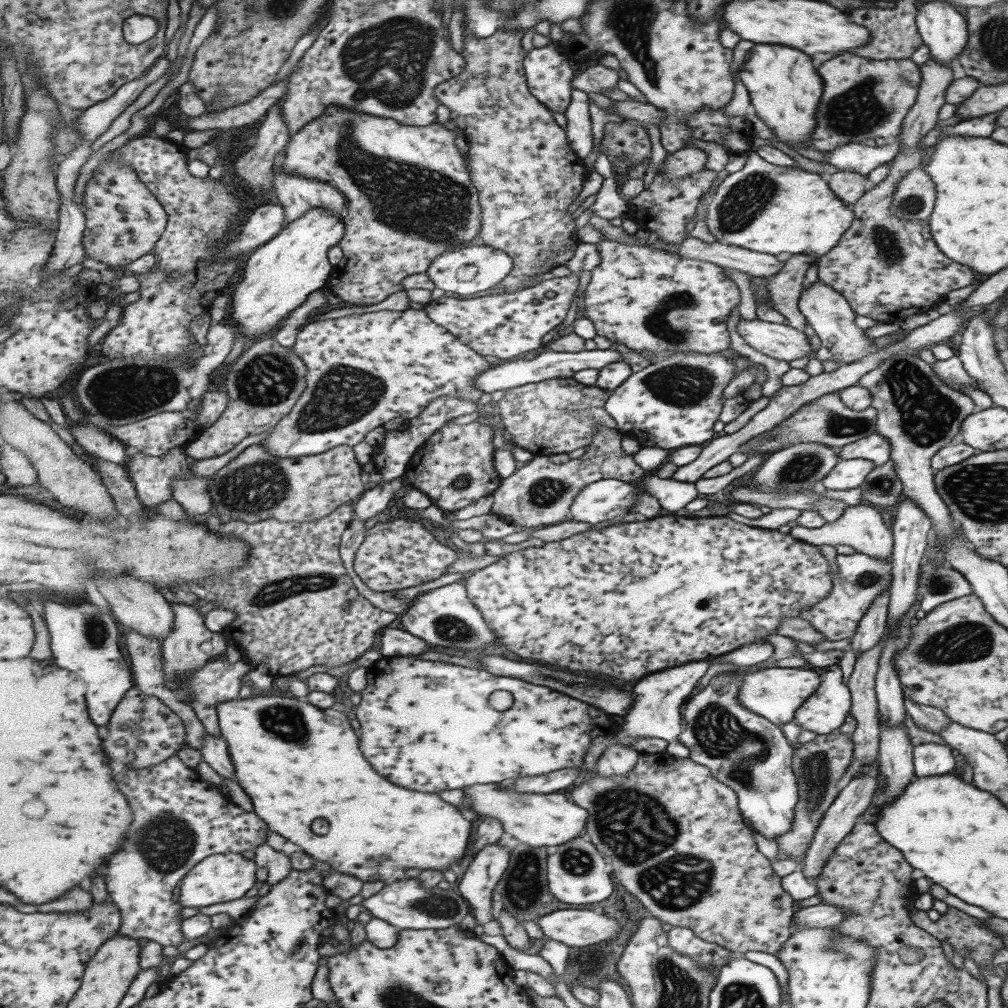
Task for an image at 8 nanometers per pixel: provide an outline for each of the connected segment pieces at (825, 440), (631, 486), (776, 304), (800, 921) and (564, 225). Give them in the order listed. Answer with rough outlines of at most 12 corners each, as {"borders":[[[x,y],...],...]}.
{"borders":[[[838,392],[803,405],[740,452],[801,442],[842,448],[874,433],[873,406],[855,412]],[[617,479],[591,482],[568,518],[599,524],[624,517],[642,492]],[[791,255],[768,279],[773,309],[803,332],[798,311],[809,255]],[[823,903],[792,916],[793,929],[833,928],[845,913]],[[525,32],[437,88],[470,140],[482,244],[510,293],[579,243],[587,170],[528,91]]]}

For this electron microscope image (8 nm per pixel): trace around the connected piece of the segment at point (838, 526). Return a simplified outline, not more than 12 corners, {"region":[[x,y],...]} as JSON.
{"region":[[849,506],[819,529],[788,533],[815,546],[845,544],[889,561],[892,531],[879,510]]}

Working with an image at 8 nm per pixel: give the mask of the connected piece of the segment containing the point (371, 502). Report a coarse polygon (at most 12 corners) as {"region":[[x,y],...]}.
{"region":[[401,477],[370,485],[356,504],[356,518],[369,522],[391,506]]}

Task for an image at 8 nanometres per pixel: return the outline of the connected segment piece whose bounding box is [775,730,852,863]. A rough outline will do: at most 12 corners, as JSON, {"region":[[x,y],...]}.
{"region":[[850,735],[795,745],[798,801],[775,841],[801,863],[852,767]]}

